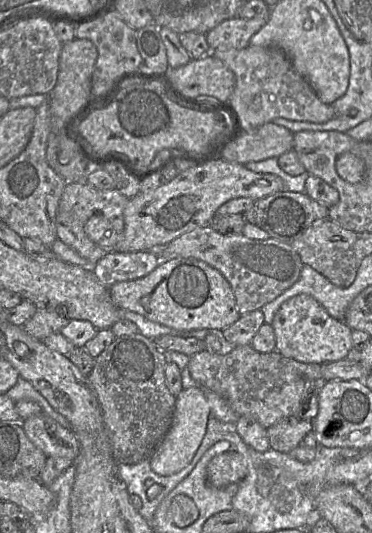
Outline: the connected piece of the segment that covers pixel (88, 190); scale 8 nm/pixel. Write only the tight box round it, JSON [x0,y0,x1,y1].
[56,183,128,264]

